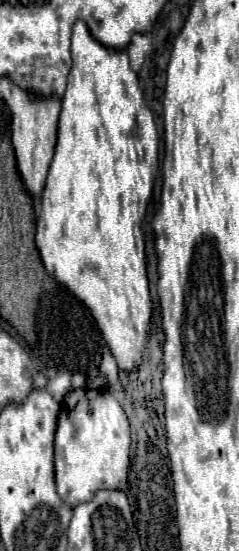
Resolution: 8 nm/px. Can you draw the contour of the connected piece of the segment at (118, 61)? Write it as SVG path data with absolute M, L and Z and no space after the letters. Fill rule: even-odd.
M78 20L72 28L72 64L74 66L68 74L68 86L66 86L66 94L62 100L62 112L60 112L60 122L58 122L58 144L56 144L54 160L52 160L50 170L48 170L48 180L46 180L46 188L44 188L42 204L40 204L40 214L38 214L36 248L40 252L42 264L48 270L48 274L52 278L56 278L56 282L64 284L78 300L82 300L88 306L88 310L96 318L96 326L102 332L106 346L110 348L110 354L114 356L114 360L118 364L118 370L124 374L130 374L146 362L144 348L146 348L150 318L152 318L152 298L150 298L148 276L146 276L146 246L144 246L142 218L144 218L148 202L152 197L154 178L158 174L158 130L156 130L150 108L144 104L144 94L140 90L138 76L128 64L128 54L124 50L112 50L112 48L106 48L100 42L96 42L90 36L88 26L82 20Z

